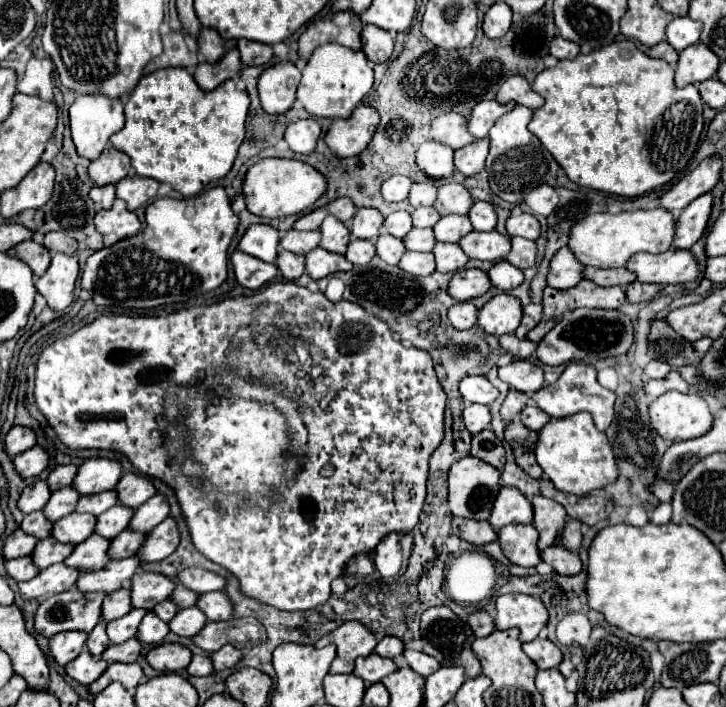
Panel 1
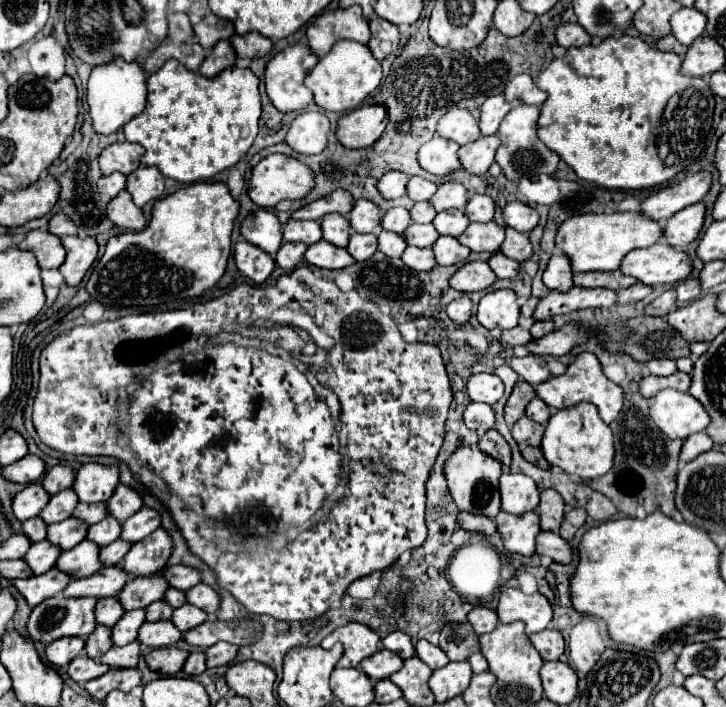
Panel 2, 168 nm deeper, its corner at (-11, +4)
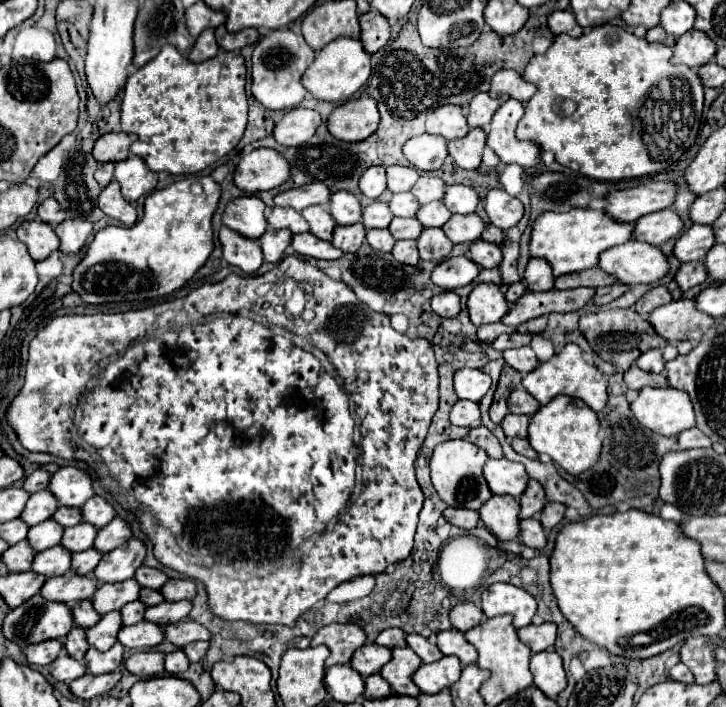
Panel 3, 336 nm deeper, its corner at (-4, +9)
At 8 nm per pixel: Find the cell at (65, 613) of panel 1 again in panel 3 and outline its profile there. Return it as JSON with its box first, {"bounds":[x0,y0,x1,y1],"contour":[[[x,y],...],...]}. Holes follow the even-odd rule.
{"bounds":[2,595,72,647],"contour":[[[34,595],[20,607],[12,609],[2,621],[4,637],[20,647],[48,639],[64,639],[72,627],[70,607],[46,601],[42,595]]]}

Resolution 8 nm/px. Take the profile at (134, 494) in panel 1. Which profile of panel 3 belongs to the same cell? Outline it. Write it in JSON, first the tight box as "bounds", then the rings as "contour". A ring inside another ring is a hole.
{"bounds":[82,497,114,529],"contour":[[[92,497],[88,499],[84,505],[82,505],[82,521],[94,525],[96,529],[102,529],[104,525],[108,525],[112,519],[114,519],[114,509],[112,505],[102,499],[102,497]]]}

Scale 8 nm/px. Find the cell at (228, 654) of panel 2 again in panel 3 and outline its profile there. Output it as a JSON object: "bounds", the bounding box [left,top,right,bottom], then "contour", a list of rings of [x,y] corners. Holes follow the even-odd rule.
{"bounds":[182,641,208,663],"contour":[[[196,641],[196,643],[186,645],[182,651],[186,653],[186,657],[188,657],[190,663],[196,663],[196,661],[200,661],[200,659],[206,655],[206,651],[208,651],[208,643],[206,643],[206,641]]]}

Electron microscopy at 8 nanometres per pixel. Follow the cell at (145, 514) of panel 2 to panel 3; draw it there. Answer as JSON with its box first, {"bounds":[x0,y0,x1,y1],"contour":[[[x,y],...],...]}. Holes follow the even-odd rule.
{"bounds":[94,519,132,553],"contour":[[[112,519],[106,527],[102,527],[94,539],[94,549],[98,549],[100,553],[110,553],[112,549],[124,545],[128,539],[132,537],[132,531],[128,527],[126,521],[122,519]]]}

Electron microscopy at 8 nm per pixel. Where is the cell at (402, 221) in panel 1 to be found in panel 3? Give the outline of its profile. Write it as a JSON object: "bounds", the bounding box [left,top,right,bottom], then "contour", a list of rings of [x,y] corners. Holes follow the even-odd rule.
{"bounds":[362,201,392,229],"contour":[[[374,201],[362,211],[362,223],[366,229],[374,229],[374,227],[384,229],[388,227],[390,221],[392,221],[392,213],[388,211],[388,205],[382,201]]]}

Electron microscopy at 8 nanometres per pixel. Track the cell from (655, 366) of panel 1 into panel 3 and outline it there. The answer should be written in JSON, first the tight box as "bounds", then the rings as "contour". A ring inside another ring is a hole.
{"bounds":[636,349,664,373],"contour":[[[650,349],[646,353],[642,353],[636,359],[636,365],[644,371],[650,373],[664,373],[664,359],[662,359],[662,351],[660,349]]]}

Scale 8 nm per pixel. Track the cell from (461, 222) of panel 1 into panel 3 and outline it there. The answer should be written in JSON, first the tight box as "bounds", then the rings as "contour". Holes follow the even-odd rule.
{"bounds":[416,201,450,227],"contour":[[[432,201],[428,205],[422,205],[420,211],[416,213],[416,219],[424,225],[424,227],[442,227],[444,221],[450,219],[450,211],[444,207],[442,201]]]}

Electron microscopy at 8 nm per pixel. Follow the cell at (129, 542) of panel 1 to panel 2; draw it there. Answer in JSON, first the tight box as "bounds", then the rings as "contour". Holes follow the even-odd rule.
{"bounds":[99,538,131,564],"contour":[[[119,538],[119,540],[115,540],[115,544],[109,544],[107,548],[101,548],[99,558],[103,560],[103,564],[121,564],[121,560],[129,552],[129,548],[131,548],[131,542]]]}

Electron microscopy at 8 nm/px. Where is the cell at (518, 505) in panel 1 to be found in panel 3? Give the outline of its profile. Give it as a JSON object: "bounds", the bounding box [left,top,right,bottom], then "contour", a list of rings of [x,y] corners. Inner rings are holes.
{"bounds":[484,459,528,497],"contour":[[[488,459],[484,465],[484,477],[488,487],[496,495],[512,495],[520,497],[528,483],[528,473],[524,471],[522,463],[500,459]]]}

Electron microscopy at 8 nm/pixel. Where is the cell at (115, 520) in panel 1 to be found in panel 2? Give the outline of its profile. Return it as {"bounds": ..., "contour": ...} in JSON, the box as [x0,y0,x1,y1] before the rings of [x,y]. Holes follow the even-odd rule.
{"bounds":[87,516,121,548],"contour":[[[107,516],[105,520],[89,526],[87,538],[97,542],[103,548],[103,546],[115,542],[119,538],[119,534],[121,534],[121,522],[117,518],[113,518],[113,516]]]}

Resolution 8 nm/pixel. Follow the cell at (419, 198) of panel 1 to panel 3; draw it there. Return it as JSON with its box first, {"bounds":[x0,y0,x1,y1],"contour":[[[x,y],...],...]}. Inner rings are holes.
{"bounds":[386,165,418,193],"contour":[[[398,165],[386,167],[386,179],[388,179],[388,189],[392,193],[410,191],[418,179],[418,171],[412,167],[398,167]]]}

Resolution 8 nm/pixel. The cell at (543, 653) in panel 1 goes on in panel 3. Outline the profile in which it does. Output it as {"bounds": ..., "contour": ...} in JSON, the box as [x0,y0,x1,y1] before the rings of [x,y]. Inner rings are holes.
{"bounds":[518,623,556,653],"contour":[[[554,623],[526,625],[524,629],[518,629],[518,637],[524,645],[528,645],[532,649],[532,653],[538,653],[538,651],[544,651],[554,645],[556,625]]]}

